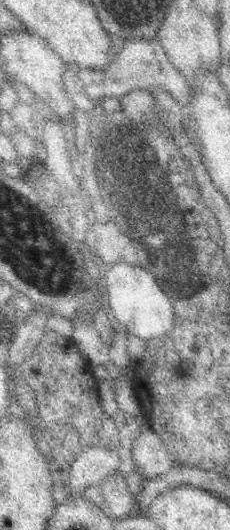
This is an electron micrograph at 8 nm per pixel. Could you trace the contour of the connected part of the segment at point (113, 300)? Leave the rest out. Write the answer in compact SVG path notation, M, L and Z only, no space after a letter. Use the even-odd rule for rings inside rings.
M125 262L104 267L104 283L106 283L106 304L112 309L115 320L120 323L126 333L142 338L145 343L168 333L173 326L175 313L172 302L156 279L140 269Z

